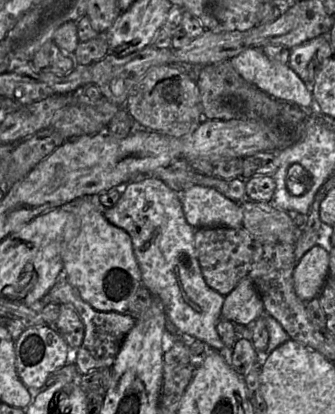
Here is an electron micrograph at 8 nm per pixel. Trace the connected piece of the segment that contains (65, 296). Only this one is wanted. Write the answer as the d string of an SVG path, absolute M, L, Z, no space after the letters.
M60 278L55 282L40 300L40 308L49 303L70 305L78 313L84 324L84 339L76 350L74 362L80 374L114 365L127 334L135 326L136 320L132 316L115 311L103 312L95 310L81 298L77 290L66 278Z

